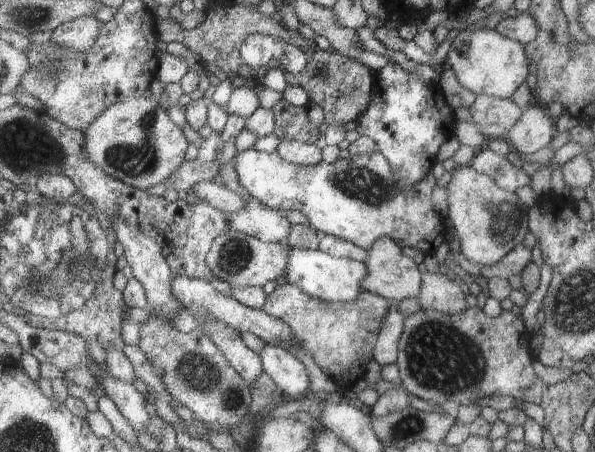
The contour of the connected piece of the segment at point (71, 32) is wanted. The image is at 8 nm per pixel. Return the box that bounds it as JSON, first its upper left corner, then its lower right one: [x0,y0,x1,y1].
[52,16,104,52]

